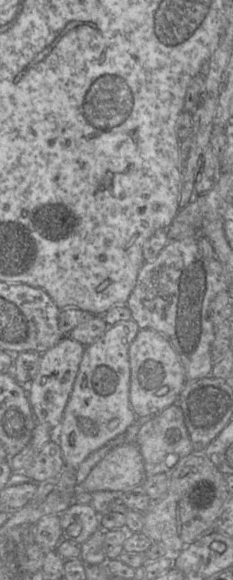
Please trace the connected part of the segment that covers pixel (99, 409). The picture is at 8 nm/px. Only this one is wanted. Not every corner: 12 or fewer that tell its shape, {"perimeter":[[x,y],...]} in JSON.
{"perimeter":[[133,319],[85,347],[51,438],[76,471],[137,419]]}

